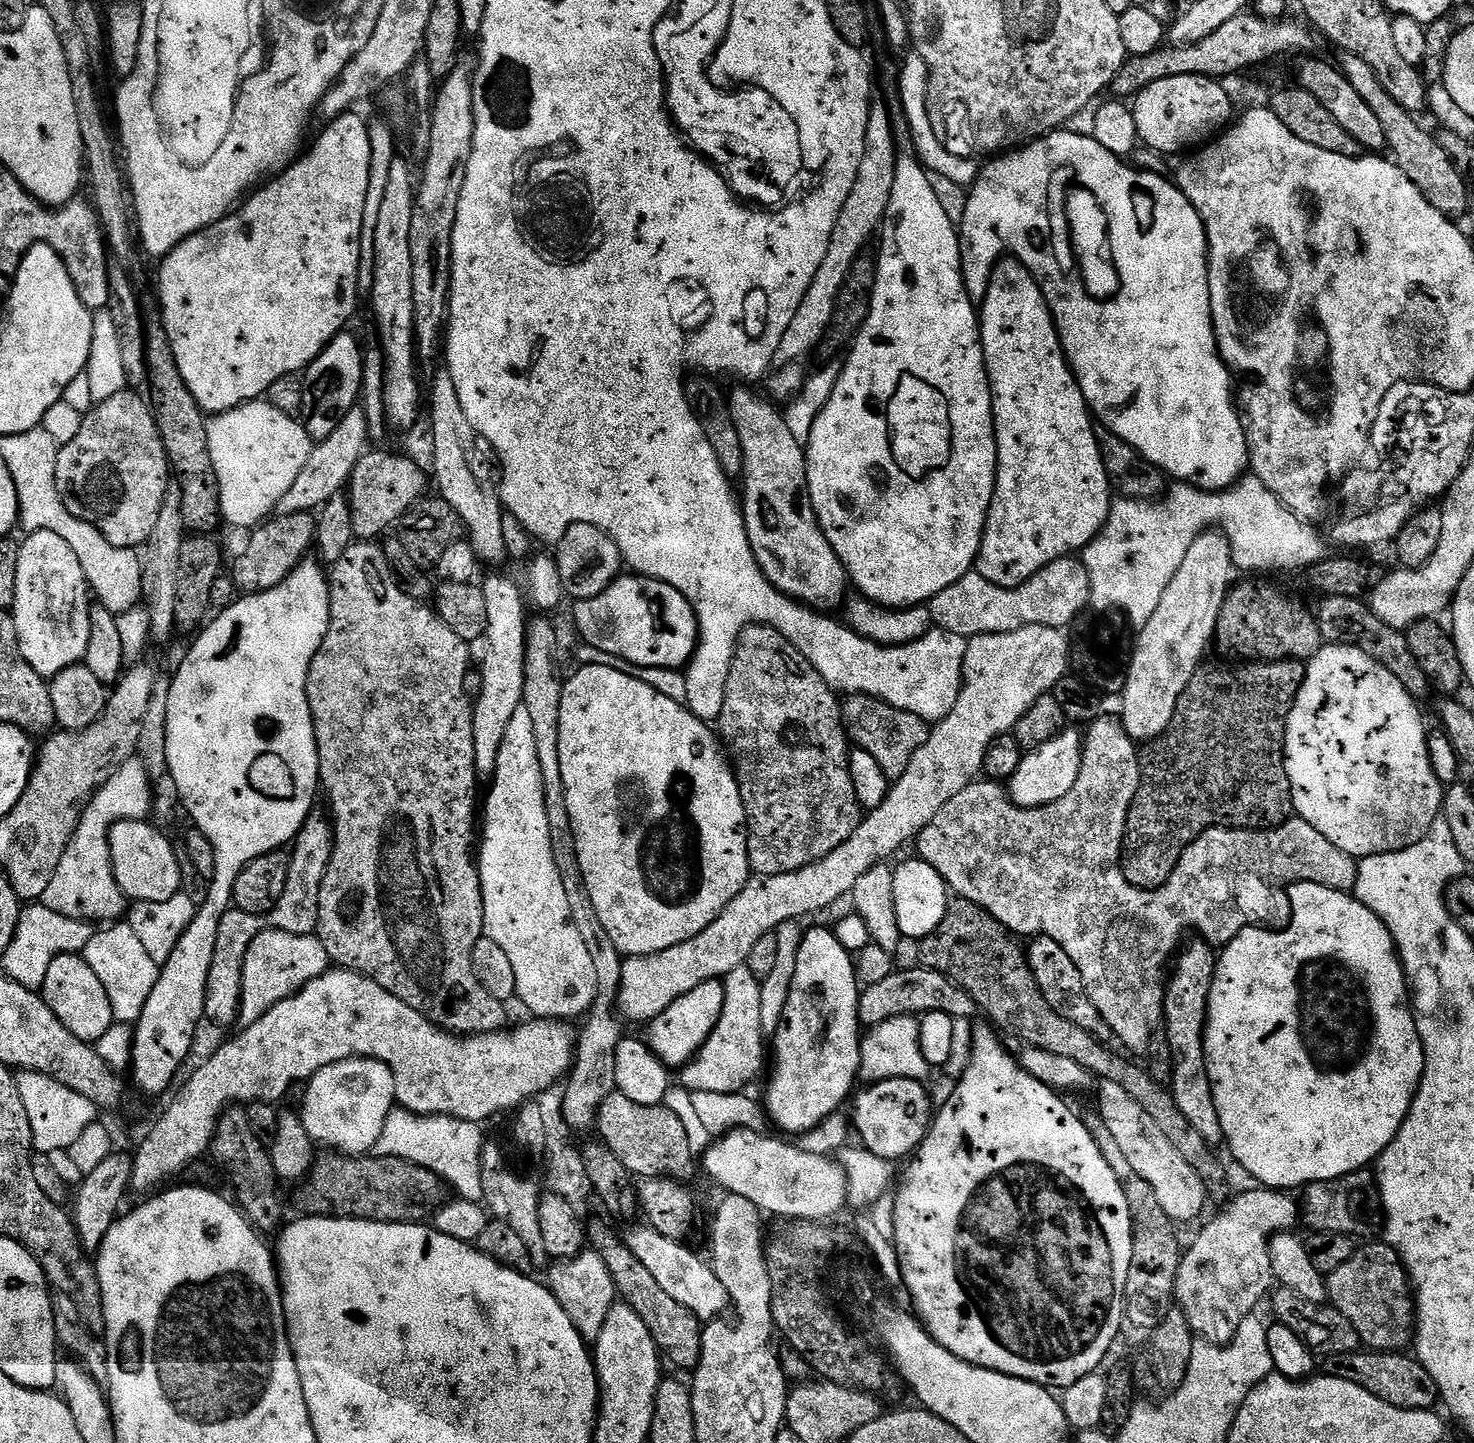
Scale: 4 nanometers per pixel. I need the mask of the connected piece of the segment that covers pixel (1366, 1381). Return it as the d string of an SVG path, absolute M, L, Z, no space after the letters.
M1357 1350L1355 1352L1337 1352L1334 1356L1329 1356L1323 1361L1323 1371L1329 1376L1337 1376L1346 1382L1354 1382L1354 1386L1362 1386L1370 1390L1382 1402L1390 1402L1390 1406L1398 1406L1402 1410L1432 1410L1438 1404L1438 1389L1434 1378L1426 1374L1426 1370L1419 1360L1411 1355L1400 1352L1378 1352L1375 1350Z

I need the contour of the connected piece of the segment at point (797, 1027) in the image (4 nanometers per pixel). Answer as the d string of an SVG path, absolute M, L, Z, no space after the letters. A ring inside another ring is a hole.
M831 927L808 928L801 938L784 1020L774 1035L776 1061L772 1064L772 1077L768 1080L768 1102L766 1101L766 1111L771 1123L776 1123L780 1129L792 1133L793 1136L805 1134L818 1127L827 1116L841 1111L849 1103L857 1087L862 1039L859 1018L861 991L862 985L856 978L853 953L845 950L842 942L838 942L835 931Z

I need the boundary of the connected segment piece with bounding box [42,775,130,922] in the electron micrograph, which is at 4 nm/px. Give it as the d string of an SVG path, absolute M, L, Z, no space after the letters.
M119 775L112 776L94 798L86 806L70 842L66 846L66 854L62 854L62 862L58 862L58 870L54 878L50 878L50 886L46 886L46 894L42 898L44 908L54 910L54 914L62 914L66 918L97 922L116 922L127 913L130 901L120 889L116 875L112 869L112 855L108 845L108 835L112 827L122 822L126 816L116 809L116 800L108 796L120 784Z

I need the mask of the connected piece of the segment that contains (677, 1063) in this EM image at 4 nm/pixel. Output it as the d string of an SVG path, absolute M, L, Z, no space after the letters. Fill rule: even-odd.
M707 980L700 984L690 994L682 994L662 1014L647 1021L648 1036L646 1043L648 1049L665 1064L669 1070L680 1070L691 1063L700 1048L710 1038L712 1031L718 1026L720 1015L723 1010L724 986L720 980Z

